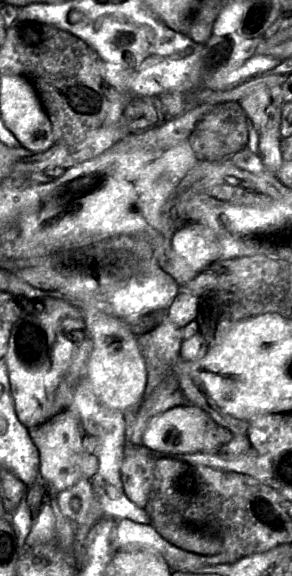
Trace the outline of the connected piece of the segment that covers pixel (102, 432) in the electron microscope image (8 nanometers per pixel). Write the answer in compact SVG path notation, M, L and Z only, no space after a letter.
M86 336L84 342L78 345L76 355L67 371L67 376L77 381L72 405L69 410L77 416L85 435L96 436L101 440L101 449L98 455L98 471L90 479L90 482L104 514L111 518L114 523L121 519L127 519L135 523L150 525L151 519L145 509L133 504L125 496L122 489L120 468L124 456L126 421L122 411L107 407L93 392L91 382L86 377L92 350L93 340Z

